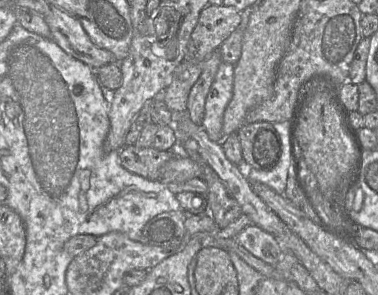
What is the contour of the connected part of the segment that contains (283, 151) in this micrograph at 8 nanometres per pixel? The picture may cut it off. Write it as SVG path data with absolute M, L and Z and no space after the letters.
M288 121L283 122L271 122L278 132L281 139L280 157L278 163L271 170L258 170L242 164L243 175L250 182L260 182L275 192L284 195L288 170L291 164L291 146L290 146L290 125Z

